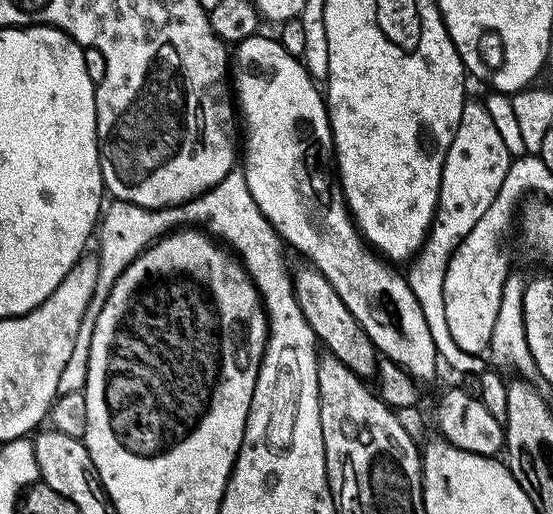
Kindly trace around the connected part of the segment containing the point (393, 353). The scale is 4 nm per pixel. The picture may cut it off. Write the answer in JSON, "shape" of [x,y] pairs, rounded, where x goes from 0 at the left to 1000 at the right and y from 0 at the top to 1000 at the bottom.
{"shape":[[[465,68],[425,89],[416,158],[423,167],[439,257],[441,251],[448,257],[448,268],[438,274],[438,342],[474,418],[519,475],[523,469],[532,482],[557,498],[555,510],[584,533],[604,566],[611,566],[618,589],[633,597],[633,613],[647,621],[655,644],[669,652],[682,681],[700,700],[729,710],[754,743],[778,739],[792,712],[792,689],[785,660],[778,654],[778,636],[770,636],[763,597],[756,597],[756,582],[749,582],[736,537],[725,525],[722,531],[716,525],[722,521],[703,514],[653,461],[637,416],[629,412],[622,370],[604,335],[604,284],[590,189],[580,175],[579,181],[571,175],[577,173],[573,160],[557,144],[548,117],[537,105],[533,111],[517,89],[505,88],[495,74]]]}

